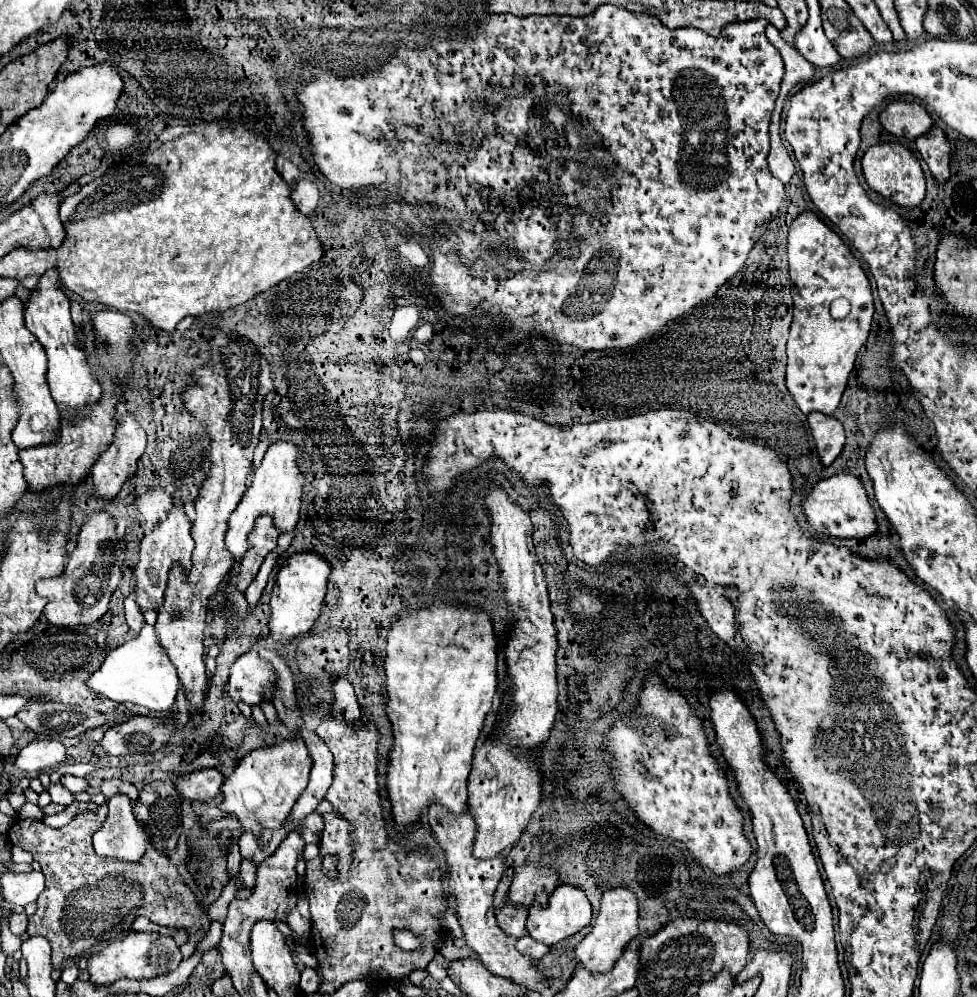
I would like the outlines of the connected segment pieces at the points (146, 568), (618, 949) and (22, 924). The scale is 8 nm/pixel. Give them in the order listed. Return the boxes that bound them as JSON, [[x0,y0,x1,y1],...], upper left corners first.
[[134,505,194,611],[576,887,638,971],[10,913,28,935]]

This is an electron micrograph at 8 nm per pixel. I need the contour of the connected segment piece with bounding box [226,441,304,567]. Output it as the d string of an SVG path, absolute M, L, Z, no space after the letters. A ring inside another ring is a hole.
M276 441L268 447L266 455L256 465L254 475L252 475L252 483L246 489L246 495L242 497L242 501L238 503L236 511L230 515L230 521L228 521L226 547L234 555L236 567L248 549L246 535L254 527L254 521L260 515L270 515L280 531L292 531L296 527L298 517L300 517L300 507L302 507L302 491L304 491L304 475L298 467L300 455L302 455L302 451L294 443Z

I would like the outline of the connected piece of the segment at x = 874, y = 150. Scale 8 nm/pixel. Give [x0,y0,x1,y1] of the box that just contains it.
[862,143,926,209]

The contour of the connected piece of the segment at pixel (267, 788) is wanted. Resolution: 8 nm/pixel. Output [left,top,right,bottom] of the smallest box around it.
[220,737,312,847]

